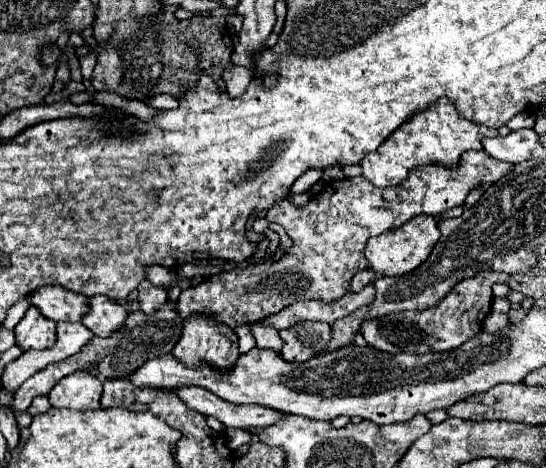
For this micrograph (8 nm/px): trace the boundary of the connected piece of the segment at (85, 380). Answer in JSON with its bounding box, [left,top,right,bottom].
[48,370,102,412]

